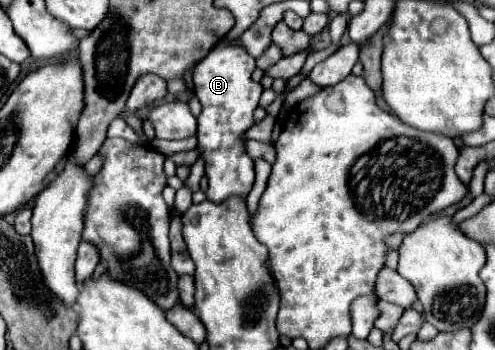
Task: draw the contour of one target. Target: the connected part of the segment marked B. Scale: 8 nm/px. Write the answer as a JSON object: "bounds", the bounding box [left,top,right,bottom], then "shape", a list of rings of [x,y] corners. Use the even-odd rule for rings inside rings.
{"bounds":[194,44,262,202],"shape":[[[216,44],[208,56],[196,64],[194,68],[194,92],[202,104],[202,112],[198,116],[198,150],[200,158],[204,160],[204,172],[208,176],[208,200],[212,202],[222,202],[232,194],[238,196],[248,196],[252,182],[254,182],[254,160],[246,152],[246,140],[244,134],[254,126],[254,110],[258,108],[258,100],[262,94],[262,86],[254,82],[252,70],[256,68],[254,58],[240,46],[230,46],[230,44]]]}

